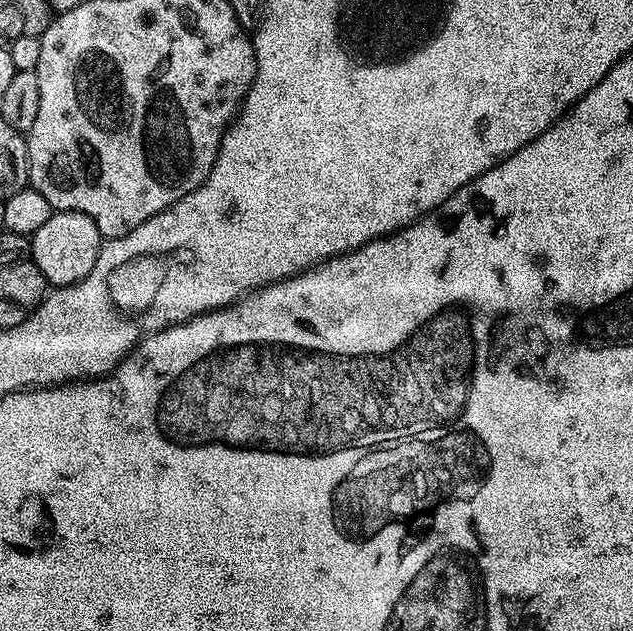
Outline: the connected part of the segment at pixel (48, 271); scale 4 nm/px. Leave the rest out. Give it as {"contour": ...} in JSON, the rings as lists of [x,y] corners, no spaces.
{"contour":[[[57,210],[51,213],[49,220],[35,234],[30,235],[31,257],[37,268],[41,268],[41,276],[45,276],[48,287],[72,286],[85,276],[93,264],[97,264],[99,250],[103,247],[104,237],[97,224],[89,216],[72,210]]]}

